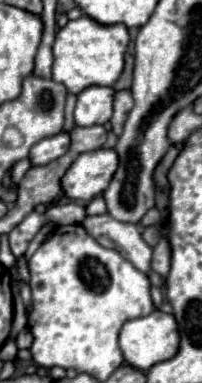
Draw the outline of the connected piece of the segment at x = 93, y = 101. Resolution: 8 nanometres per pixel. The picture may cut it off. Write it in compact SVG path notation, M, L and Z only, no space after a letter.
M90 86L76 96L74 120L78 126L104 124L112 116L114 90L104 86Z

